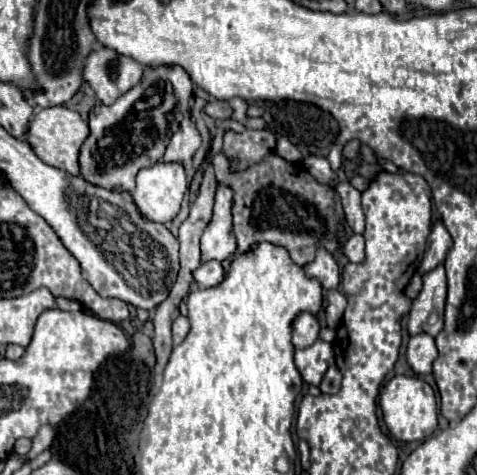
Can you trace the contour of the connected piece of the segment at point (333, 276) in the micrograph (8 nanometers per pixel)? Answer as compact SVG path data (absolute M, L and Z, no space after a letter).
M324 247L316 249L316 257L302 269L306 271L306 277L318 279L324 289L336 289L340 285L340 267Z

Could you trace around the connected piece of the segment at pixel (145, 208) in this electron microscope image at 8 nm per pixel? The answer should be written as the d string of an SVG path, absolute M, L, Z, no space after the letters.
M158 161L152 167L138 171L132 195L146 219L170 223L178 215L186 191L188 183L184 167L180 163Z

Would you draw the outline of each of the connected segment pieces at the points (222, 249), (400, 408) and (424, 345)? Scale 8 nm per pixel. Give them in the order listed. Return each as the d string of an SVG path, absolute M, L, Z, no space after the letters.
M218 187L214 215L210 225L202 235L202 261L224 261L236 253L234 233L232 233L232 191L228 187Z
M396 375L392 381L388 381L380 395L380 409L388 431L394 439L400 441L424 441L438 427L438 405L434 391L426 381L418 377Z
M422 333L416 335L408 341L408 349L406 349L406 363L410 365L410 369L416 375L428 375L432 373L432 363L438 357L436 345L434 345L434 337Z

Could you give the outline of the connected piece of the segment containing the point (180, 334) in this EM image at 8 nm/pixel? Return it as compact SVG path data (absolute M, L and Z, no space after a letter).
M180 315L180 317L178 317L174 323L172 323L172 339L174 339L174 345L182 343L182 341L186 339L188 331L190 331L188 317L182 317L182 315Z

